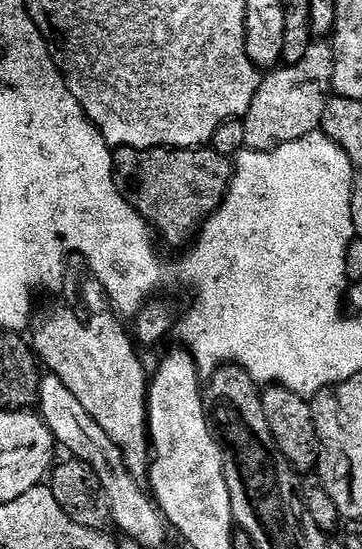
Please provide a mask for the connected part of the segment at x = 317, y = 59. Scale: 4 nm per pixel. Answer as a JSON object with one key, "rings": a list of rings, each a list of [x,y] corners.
{"rings":[[[311,42],[300,62],[279,66],[269,74],[263,75],[262,84],[256,90],[256,98],[252,98],[252,106],[248,106],[242,120],[246,148],[252,152],[267,152],[288,142],[296,142],[296,138],[304,138],[308,134],[319,131],[324,118],[324,106],[332,95],[333,86],[334,50],[326,42]]]}

